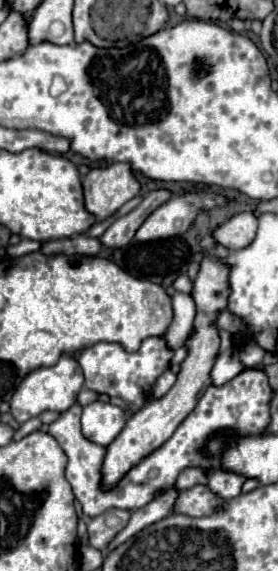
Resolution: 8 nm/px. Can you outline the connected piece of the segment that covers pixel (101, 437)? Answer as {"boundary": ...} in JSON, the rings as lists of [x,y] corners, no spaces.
{"boundary":[[[95,401],[87,407],[83,407],[83,435],[99,445],[109,445],[113,439],[121,433],[121,429],[127,423],[127,413],[111,403]]]}

